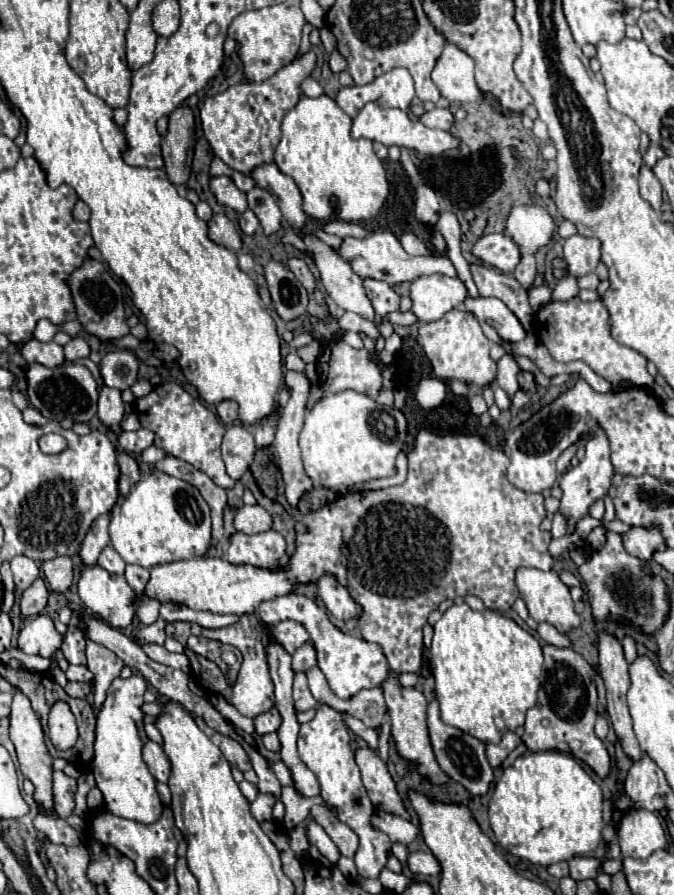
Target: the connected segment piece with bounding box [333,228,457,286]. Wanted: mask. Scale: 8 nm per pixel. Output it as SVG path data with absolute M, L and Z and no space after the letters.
M381 228L365 238L343 238L343 242L333 248L343 260L351 262L351 268L355 270L355 274L359 274L359 278L375 278L381 282L387 282L389 286L397 286L401 282L413 282L419 276L431 276L435 272L445 274L445 276L457 276L451 260L447 256L411 256L403 250L399 238Z

